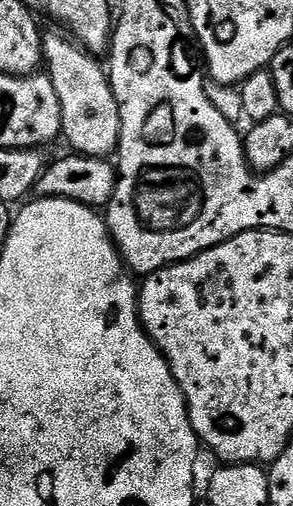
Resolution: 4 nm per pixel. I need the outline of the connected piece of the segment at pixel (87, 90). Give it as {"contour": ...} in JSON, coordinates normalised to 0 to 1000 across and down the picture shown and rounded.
{"contour":[[[229,67],[150,69],[147,115],[157,148],[171,150],[181,178],[195,178],[195,194],[208,202],[212,267],[222,277],[229,269],[232,281],[256,291],[246,294],[273,308],[375,310],[406,289],[413,233],[355,128],[348,134],[328,113]]]}

